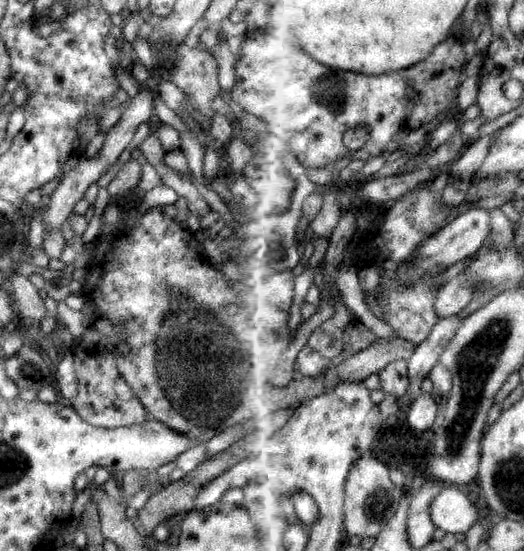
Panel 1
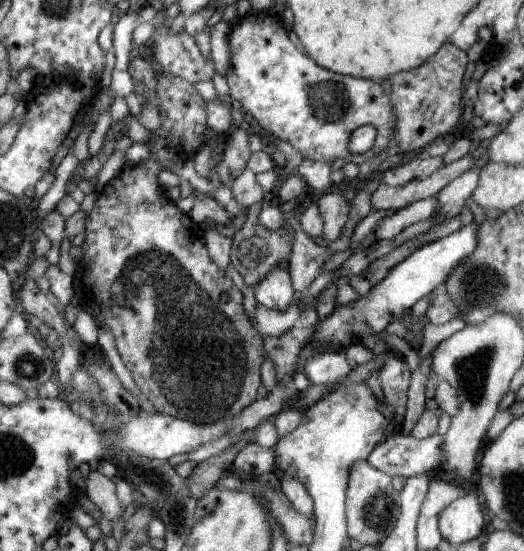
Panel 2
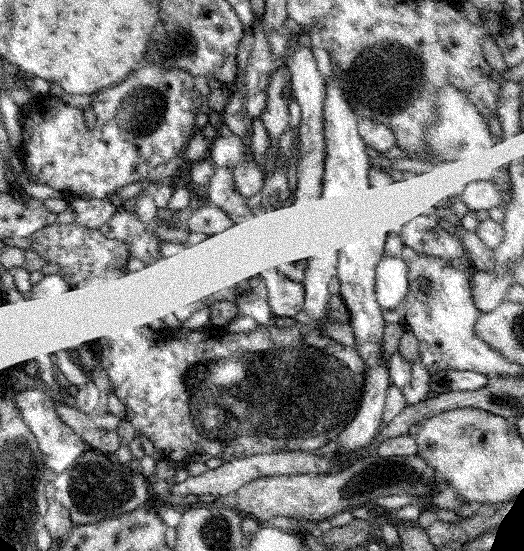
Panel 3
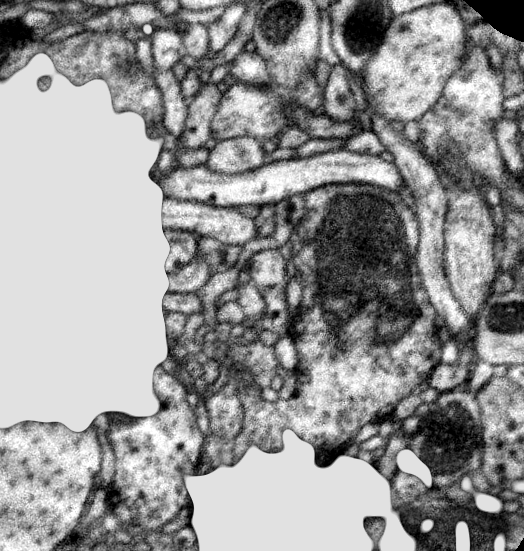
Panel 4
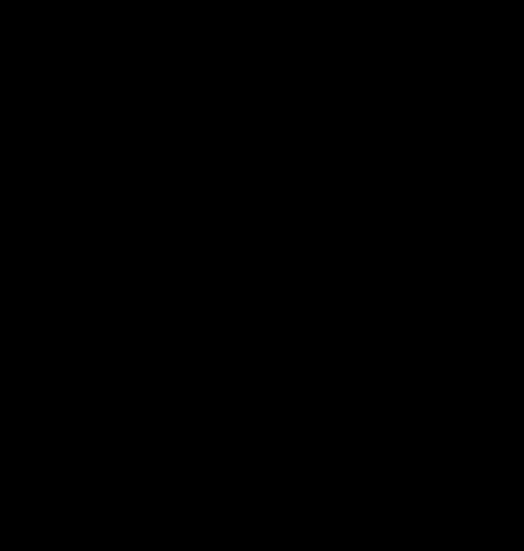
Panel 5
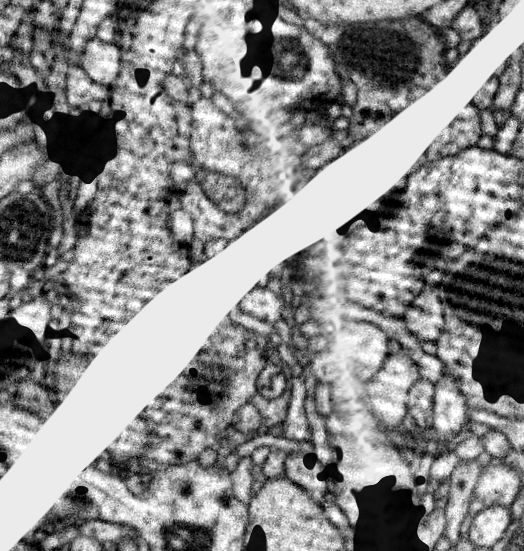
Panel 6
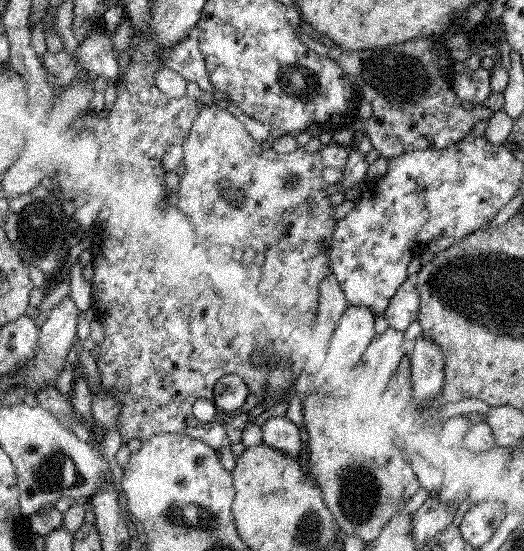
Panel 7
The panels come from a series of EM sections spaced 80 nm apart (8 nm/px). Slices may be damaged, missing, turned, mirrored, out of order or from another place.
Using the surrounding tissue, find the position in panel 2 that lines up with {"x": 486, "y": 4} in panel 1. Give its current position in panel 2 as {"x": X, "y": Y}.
{"x": 486, "y": 11}

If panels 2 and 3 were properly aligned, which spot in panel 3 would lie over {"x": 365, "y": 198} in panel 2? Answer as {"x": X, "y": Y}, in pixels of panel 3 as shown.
{"x": 245, "y": 124}

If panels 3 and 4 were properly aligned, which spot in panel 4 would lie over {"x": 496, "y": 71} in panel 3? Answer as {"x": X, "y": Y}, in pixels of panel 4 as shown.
{"x": 62, "y": 43}

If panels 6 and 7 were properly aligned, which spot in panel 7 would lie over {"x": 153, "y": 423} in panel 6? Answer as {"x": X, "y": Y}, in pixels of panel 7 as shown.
{"x": 134, "y": 394}

